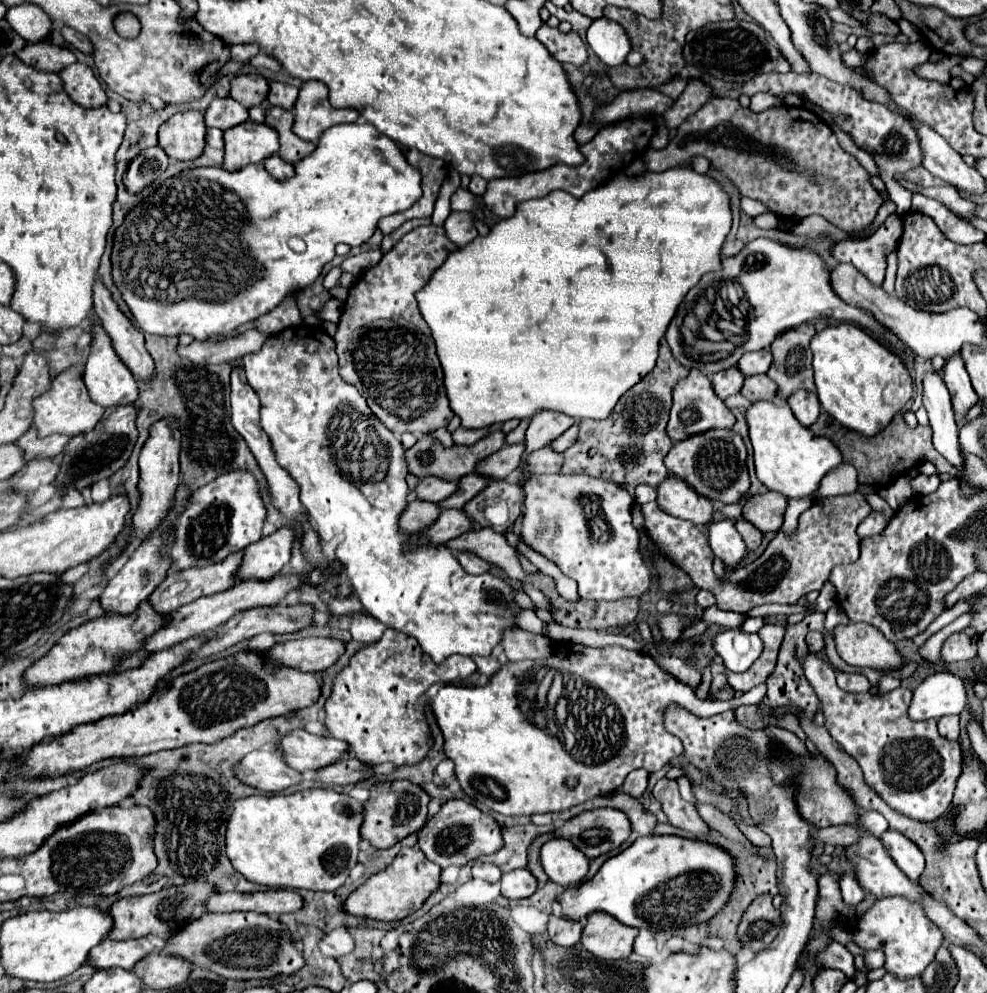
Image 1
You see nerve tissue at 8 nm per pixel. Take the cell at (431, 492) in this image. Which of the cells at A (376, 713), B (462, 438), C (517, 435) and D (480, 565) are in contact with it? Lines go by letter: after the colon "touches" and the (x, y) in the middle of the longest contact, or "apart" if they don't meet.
A: apart
B: apart
C: apart
D: apart

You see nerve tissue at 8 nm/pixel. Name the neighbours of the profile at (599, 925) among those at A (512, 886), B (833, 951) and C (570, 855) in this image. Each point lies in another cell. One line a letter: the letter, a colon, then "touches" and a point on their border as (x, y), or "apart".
A: apart
B: apart
C: apart

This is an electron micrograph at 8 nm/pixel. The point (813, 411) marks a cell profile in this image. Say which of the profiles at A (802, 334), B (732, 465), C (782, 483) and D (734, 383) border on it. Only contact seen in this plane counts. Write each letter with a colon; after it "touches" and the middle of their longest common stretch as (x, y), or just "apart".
A: touches (798, 390)
B: apart
C: touches (797, 418)
D: apart

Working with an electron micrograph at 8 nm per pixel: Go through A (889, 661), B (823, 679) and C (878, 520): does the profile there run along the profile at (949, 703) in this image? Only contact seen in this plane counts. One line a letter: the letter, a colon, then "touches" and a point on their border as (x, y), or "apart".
A: apart
B: touches (912, 718)
C: apart

